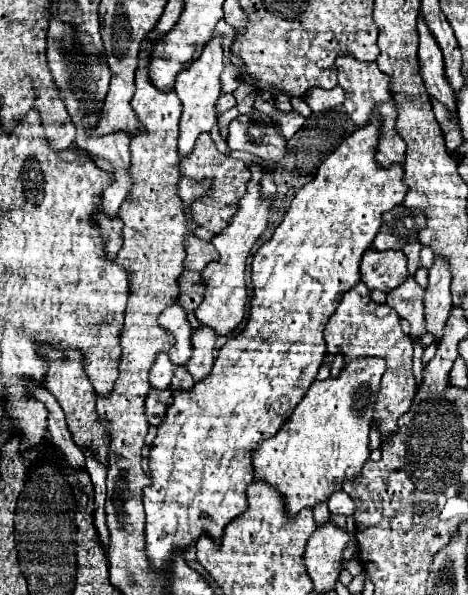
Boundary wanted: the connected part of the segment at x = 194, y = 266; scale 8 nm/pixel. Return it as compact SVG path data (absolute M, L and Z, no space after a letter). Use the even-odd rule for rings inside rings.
M189 222L189 234L185 238L185 250L187 250L187 258L185 258L185 268L189 270L203 270L211 260L217 260L217 252L213 248L211 242L203 242L193 234L193 224Z

